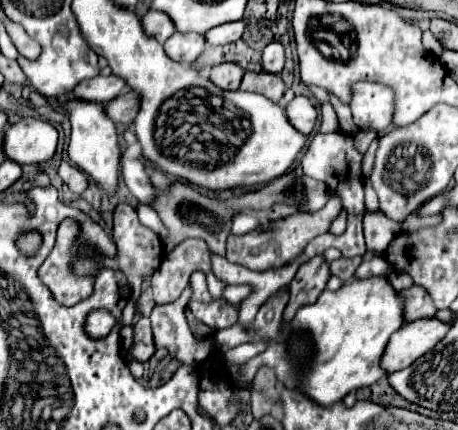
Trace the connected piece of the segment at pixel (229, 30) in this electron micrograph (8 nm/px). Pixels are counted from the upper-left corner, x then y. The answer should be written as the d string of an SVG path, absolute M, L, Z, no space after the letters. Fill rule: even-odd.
M237 20L237 22L227 22L223 26L215 26L205 34L205 40L209 46L223 46L223 44L231 44L235 40L241 38L245 30L245 20Z

